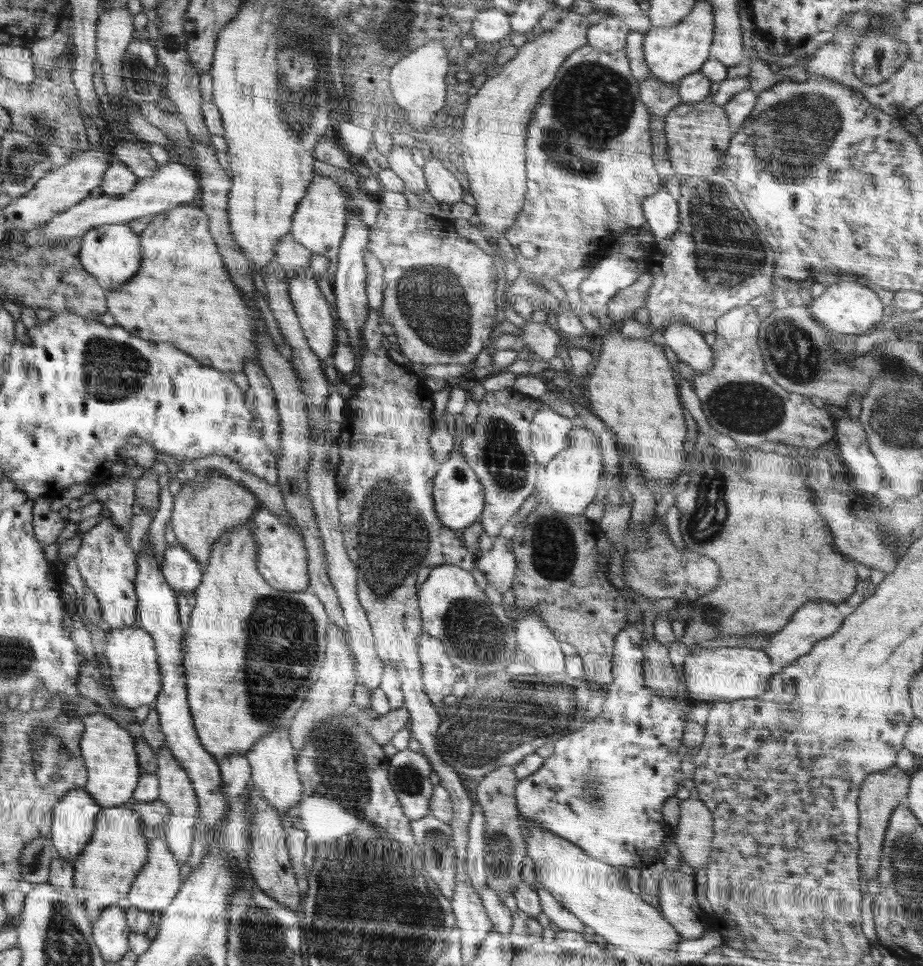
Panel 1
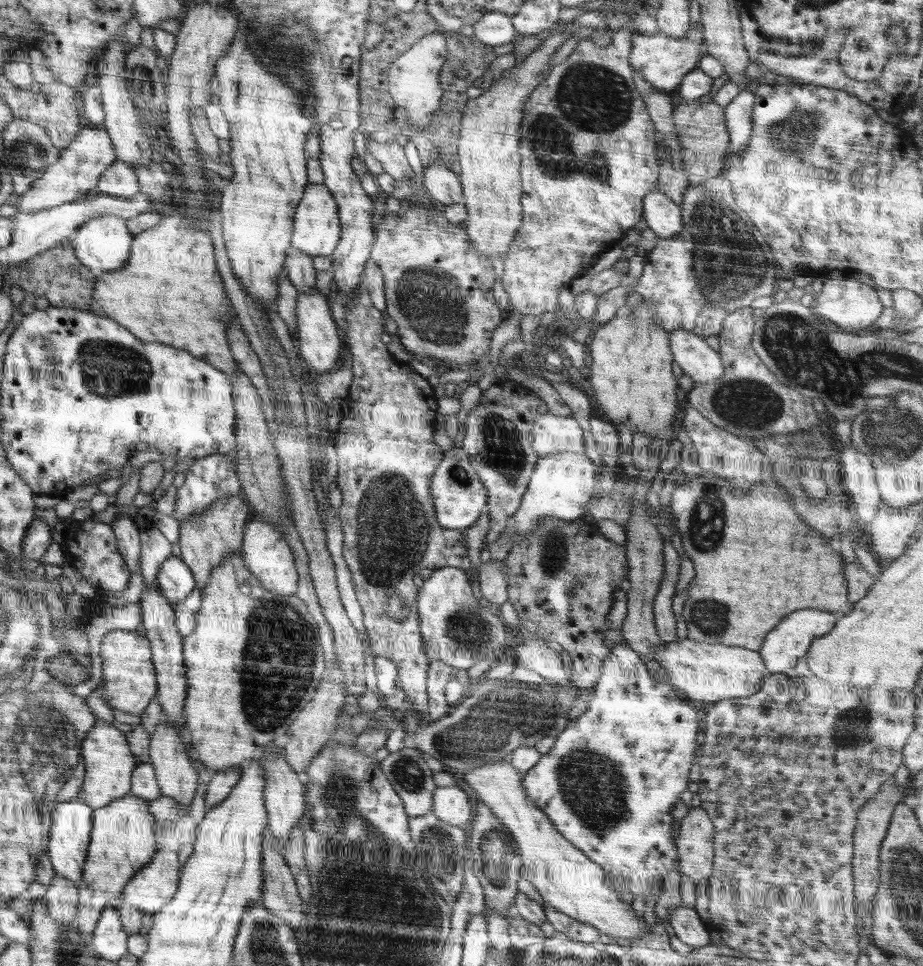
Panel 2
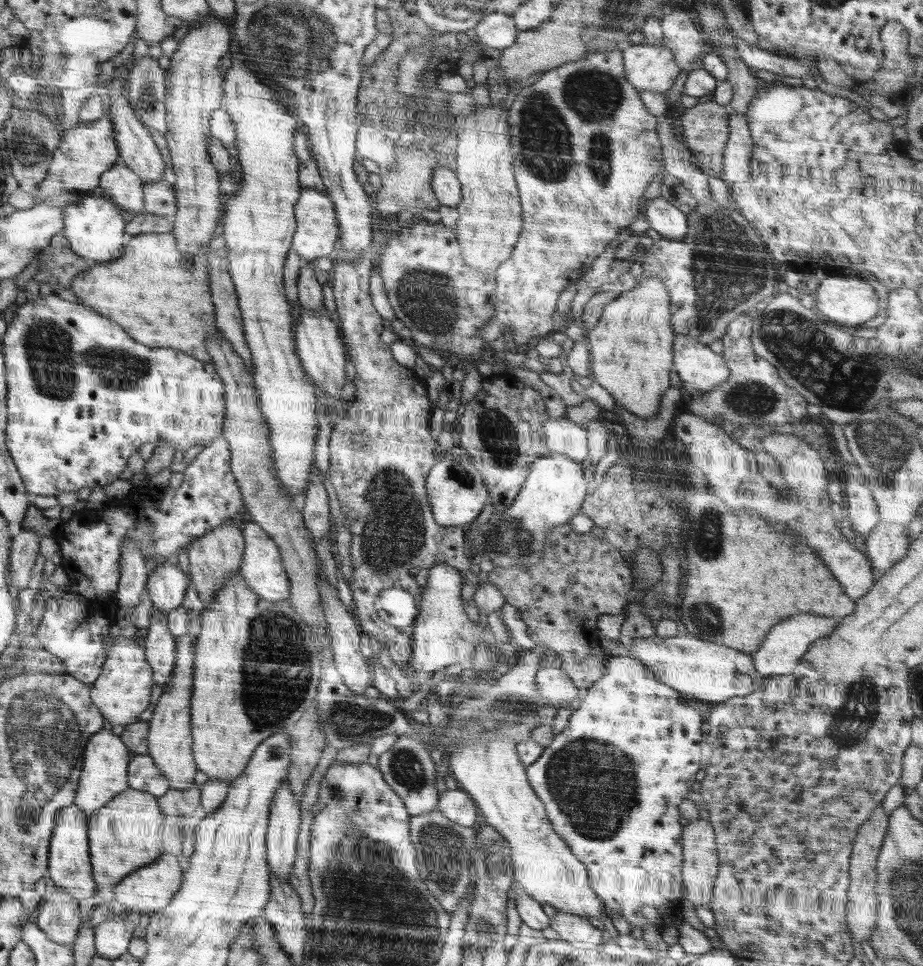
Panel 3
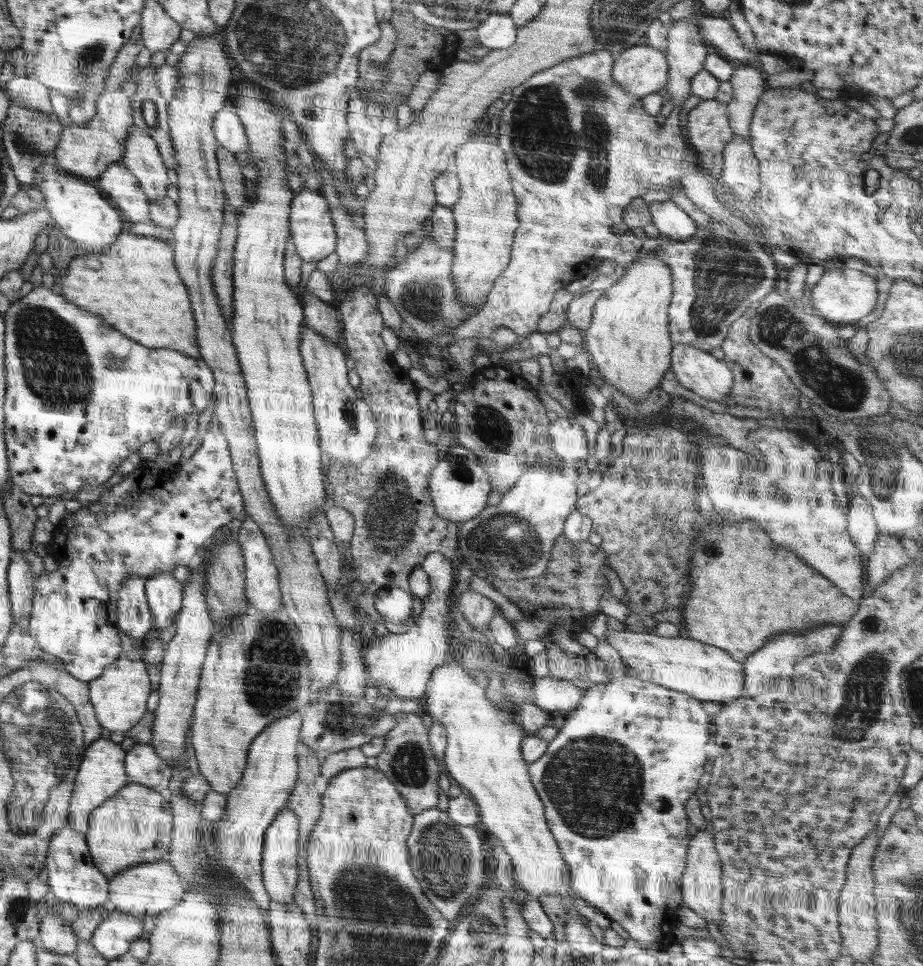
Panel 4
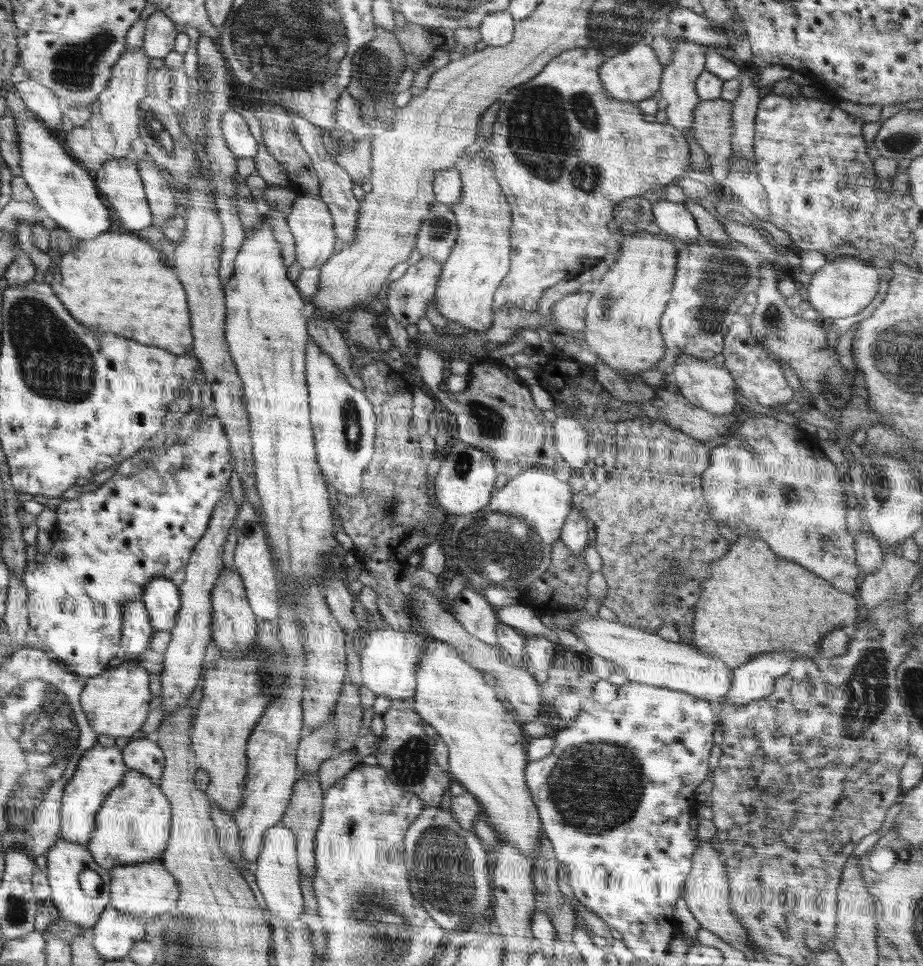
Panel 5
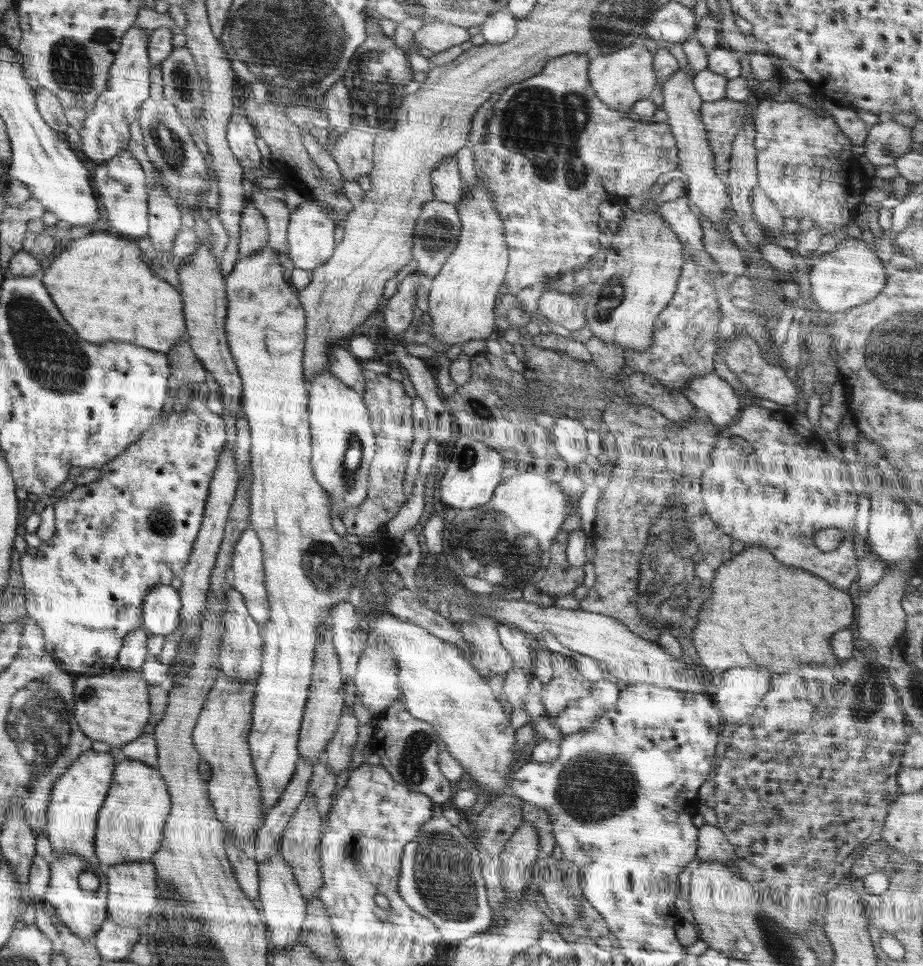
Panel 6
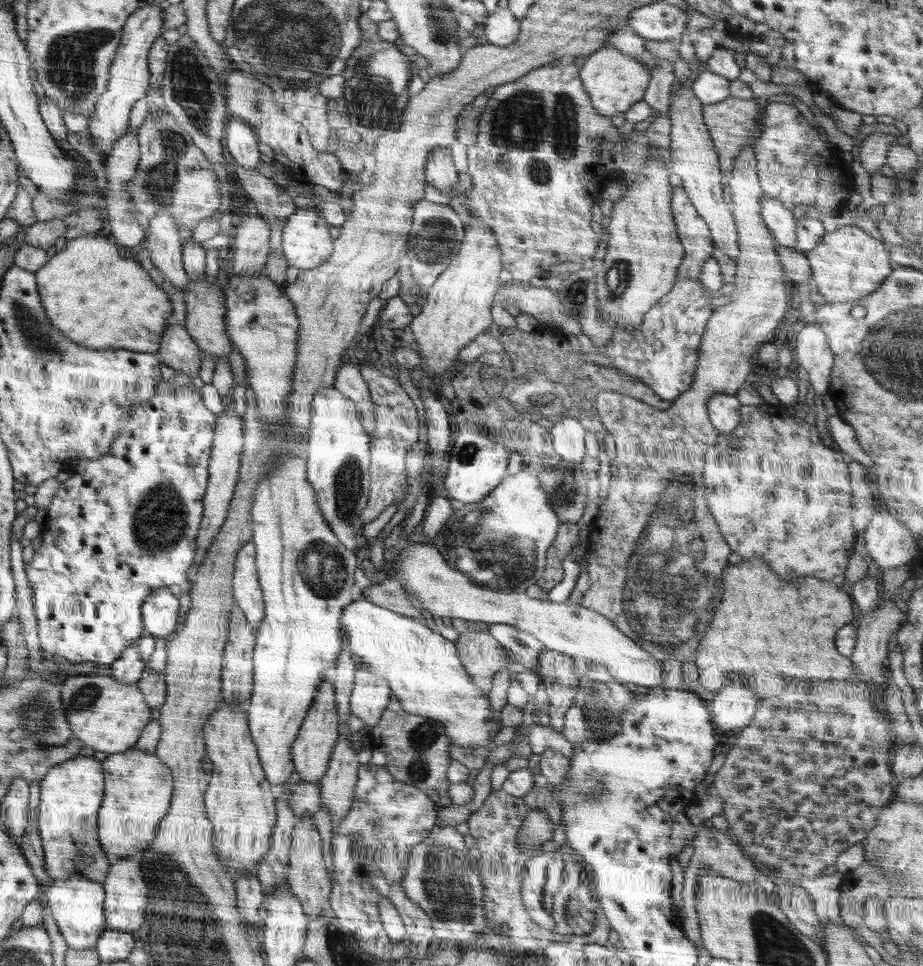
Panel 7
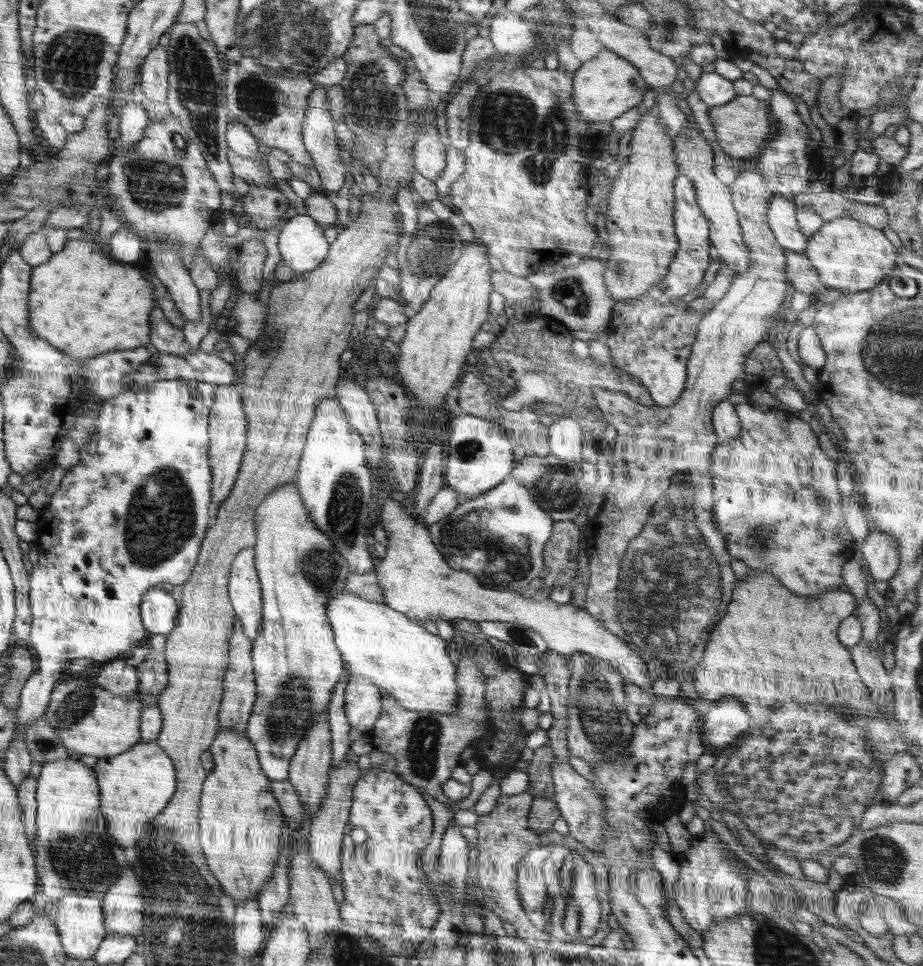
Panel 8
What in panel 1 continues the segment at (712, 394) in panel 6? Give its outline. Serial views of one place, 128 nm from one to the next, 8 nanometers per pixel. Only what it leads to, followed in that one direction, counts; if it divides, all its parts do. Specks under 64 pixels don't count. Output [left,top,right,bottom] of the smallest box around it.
[658,319,715,372]

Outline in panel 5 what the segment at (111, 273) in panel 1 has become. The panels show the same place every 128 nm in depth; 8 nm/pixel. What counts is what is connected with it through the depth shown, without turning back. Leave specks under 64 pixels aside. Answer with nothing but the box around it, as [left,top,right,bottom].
[1,82,110,240]

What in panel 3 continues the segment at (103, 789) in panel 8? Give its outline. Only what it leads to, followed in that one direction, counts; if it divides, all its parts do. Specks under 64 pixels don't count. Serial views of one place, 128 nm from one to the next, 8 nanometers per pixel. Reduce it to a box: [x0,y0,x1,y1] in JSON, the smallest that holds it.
[88,788,166,888]

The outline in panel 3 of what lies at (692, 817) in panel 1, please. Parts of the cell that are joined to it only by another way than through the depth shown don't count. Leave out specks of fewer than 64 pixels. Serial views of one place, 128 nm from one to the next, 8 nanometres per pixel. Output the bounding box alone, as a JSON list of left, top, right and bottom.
[681,817,720,907]

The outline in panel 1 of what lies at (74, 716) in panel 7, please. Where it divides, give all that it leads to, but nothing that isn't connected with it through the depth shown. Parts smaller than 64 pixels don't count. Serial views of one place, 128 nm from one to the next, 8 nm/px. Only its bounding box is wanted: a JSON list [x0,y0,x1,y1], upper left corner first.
[103,626,161,709]

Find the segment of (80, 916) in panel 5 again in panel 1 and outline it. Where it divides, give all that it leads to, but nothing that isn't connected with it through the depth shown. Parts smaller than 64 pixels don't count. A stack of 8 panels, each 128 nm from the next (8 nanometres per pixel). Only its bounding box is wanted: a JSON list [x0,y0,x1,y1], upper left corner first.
[51,788,100,866]

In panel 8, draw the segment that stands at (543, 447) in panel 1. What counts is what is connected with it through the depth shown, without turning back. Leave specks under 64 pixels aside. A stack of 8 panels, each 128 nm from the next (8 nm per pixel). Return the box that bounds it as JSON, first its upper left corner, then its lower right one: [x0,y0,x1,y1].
[550,418,582,462]

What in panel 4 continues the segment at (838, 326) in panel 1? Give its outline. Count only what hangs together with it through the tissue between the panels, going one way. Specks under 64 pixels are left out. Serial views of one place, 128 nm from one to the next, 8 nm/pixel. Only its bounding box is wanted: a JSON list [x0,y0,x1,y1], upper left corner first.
[806,264,878,325]

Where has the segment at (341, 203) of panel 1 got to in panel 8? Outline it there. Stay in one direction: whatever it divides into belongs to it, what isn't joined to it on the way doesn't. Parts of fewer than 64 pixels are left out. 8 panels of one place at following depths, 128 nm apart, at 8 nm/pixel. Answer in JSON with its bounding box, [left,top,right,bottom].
[278,215,330,277]

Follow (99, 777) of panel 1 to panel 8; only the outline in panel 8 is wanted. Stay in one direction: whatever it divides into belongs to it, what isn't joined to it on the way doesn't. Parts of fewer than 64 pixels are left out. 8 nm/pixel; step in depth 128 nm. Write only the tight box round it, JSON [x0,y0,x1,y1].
[36,759,126,901]

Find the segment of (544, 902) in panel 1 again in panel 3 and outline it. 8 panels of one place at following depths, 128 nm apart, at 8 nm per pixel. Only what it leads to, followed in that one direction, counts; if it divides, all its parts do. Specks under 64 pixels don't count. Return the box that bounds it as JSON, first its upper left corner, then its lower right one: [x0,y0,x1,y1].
[550,912,601,949]

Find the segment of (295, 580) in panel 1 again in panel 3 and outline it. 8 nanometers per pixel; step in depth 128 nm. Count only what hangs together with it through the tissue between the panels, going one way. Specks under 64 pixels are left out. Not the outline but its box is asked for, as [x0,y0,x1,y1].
[239,522,290,602]

